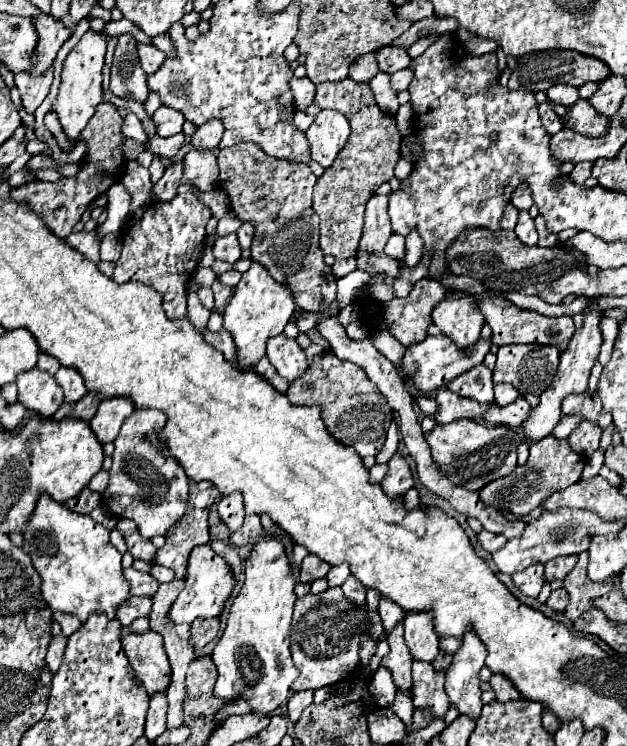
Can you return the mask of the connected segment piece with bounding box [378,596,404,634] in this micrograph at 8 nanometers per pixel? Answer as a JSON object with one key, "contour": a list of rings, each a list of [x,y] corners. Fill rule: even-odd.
{"contour":[[[382,596],[382,598],[380,598],[378,614],[380,614],[382,622],[384,622],[384,630],[386,630],[386,634],[388,634],[388,632],[392,632],[392,628],[396,626],[396,622],[398,622],[398,620],[402,620],[402,618],[404,618],[404,610],[402,610],[398,604],[394,604],[392,600],[388,600],[386,596]]]}

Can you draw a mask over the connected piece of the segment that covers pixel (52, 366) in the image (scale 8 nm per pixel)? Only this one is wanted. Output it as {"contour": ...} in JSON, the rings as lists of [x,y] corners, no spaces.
{"contour":[[[40,352],[40,354],[38,354],[38,364],[36,364],[36,368],[46,370],[46,372],[50,372],[50,374],[56,374],[56,370],[60,368],[60,362],[58,362],[54,356],[48,356],[46,352]]]}

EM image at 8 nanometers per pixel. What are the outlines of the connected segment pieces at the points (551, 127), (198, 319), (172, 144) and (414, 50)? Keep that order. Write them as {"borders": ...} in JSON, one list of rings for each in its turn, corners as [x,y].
{"borders":[[[[544,102],[544,104],[538,106],[538,110],[540,110],[540,118],[542,118],[542,124],[544,124],[544,128],[548,130],[548,134],[556,134],[556,132],[562,128],[562,120],[560,120],[560,116],[554,112],[554,108]]],[[[190,292],[188,294],[188,320],[194,324],[194,328],[198,328],[202,332],[208,324],[208,316],[210,316],[210,310],[206,310],[200,304],[196,292]]],[[[154,134],[154,136],[148,138],[146,148],[152,150],[156,156],[174,158],[178,154],[178,150],[182,148],[182,144],[184,144],[184,134],[176,134],[176,136],[170,136],[170,138],[162,138],[162,136]]],[[[434,34],[432,36],[428,36],[426,38],[421,38],[415,44],[413,44],[410,48],[408,48],[407,53],[410,58],[414,59],[422,54],[430,44],[434,43],[438,38],[442,38],[444,34]]]]}

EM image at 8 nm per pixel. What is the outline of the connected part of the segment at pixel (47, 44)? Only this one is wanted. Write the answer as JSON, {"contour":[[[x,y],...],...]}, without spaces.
{"contour":[[[40,14],[32,20],[34,20],[34,26],[36,26],[40,40],[38,40],[36,52],[32,56],[34,70],[30,70],[30,74],[38,76],[56,60],[56,54],[62,48],[62,44],[68,40],[70,30],[62,24],[62,20],[56,20],[48,14]]]}

